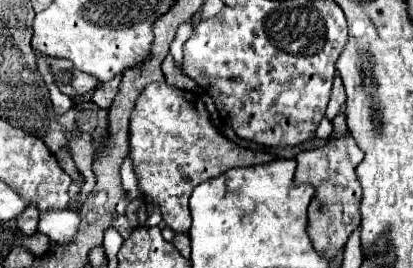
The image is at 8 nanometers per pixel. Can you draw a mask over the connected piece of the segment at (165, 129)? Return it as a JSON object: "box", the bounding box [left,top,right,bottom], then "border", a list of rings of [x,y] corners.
{"box":[130,82,276,234],"border":[[[152,82],[138,96],[130,116],[130,154],[144,198],[158,202],[166,226],[176,234],[188,234],[190,230],[188,198],[200,182],[216,178],[230,168],[266,164],[276,158],[266,150],[254,152],[228,140],[214,128],[196,92],[180,90],[166,82]]]}

